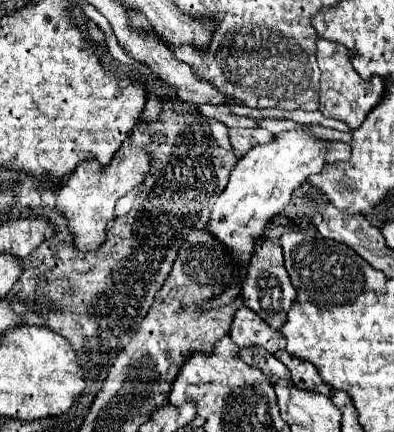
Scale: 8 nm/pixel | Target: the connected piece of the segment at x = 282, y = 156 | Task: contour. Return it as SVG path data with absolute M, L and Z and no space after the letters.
M310 127L290 129L274 135L270 143L252 147L232 169L230 181L222 195L212 207L212 219L208 231L216 235L238 261L246 265L250 261L256 239L262 237L270 217L284 211L292 191L300 187L310 175L316 175L324 167L324 157L328 153L328 141L318 137Z

